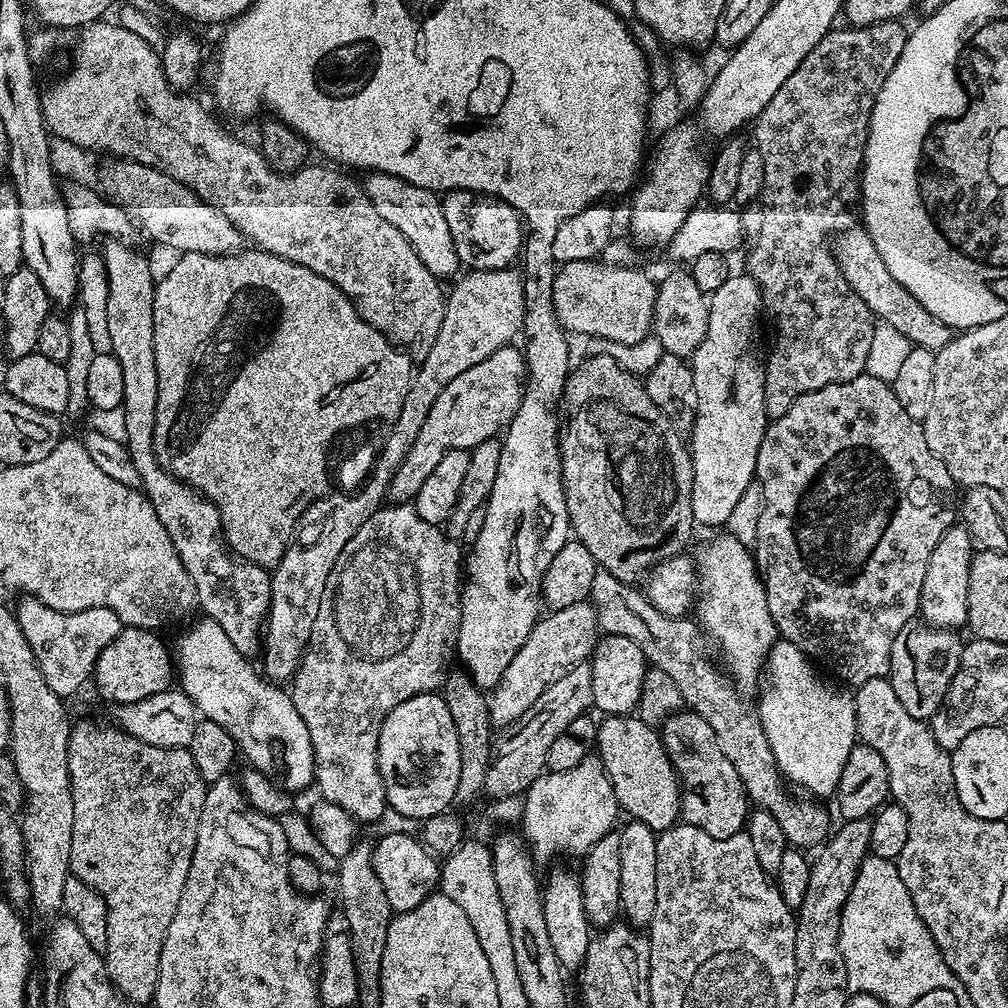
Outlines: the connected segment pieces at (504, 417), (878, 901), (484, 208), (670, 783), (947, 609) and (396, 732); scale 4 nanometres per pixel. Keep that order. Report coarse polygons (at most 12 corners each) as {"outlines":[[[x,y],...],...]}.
{"outlines":[[[516,346],[458,374],[438,394],[390,482],[415,501],[450,450],[476,448],[524,400]],[[869,854],[842,914],[853,993],[958,980],[895,859]],[[461,188],[443,193],[446,226],[465,269],[515,265],[521,213]],[[636,714],[596,729],[617,805],[659,834],[680,816],[660,733]],[[967,528],[942,534],[922,578],[920,611],[933,628],[968,623]],[[443,695],[384,717],[388,808],[423,822],[455,801],[462,758]]]}

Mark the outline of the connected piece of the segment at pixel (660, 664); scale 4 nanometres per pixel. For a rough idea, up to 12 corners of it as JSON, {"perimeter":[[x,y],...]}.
{"perimeter":[[594,574],[599,627],[638,642],[710,722],[749,801],[791,847],[823,845],[823,803],[788,796],[759,719],[696,645],[697,625]]}

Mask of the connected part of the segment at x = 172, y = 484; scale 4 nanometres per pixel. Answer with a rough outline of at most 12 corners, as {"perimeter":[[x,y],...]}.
{"perimeter":[[110,242],[106,320],[124,436],[205,617],[261,639],[269,569],[230,551],[220,512],[152,453],[155,277]]}

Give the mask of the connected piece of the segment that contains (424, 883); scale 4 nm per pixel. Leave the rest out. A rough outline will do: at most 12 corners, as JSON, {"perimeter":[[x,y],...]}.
{"perimeter":[[411,831],[384,832],[372,865],[393,913],[441,883],[437,857]]}

